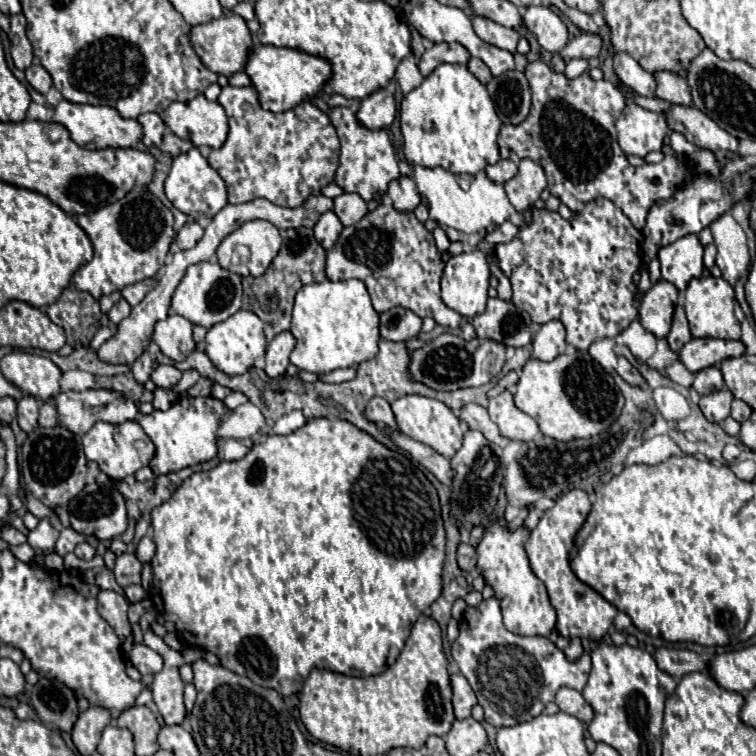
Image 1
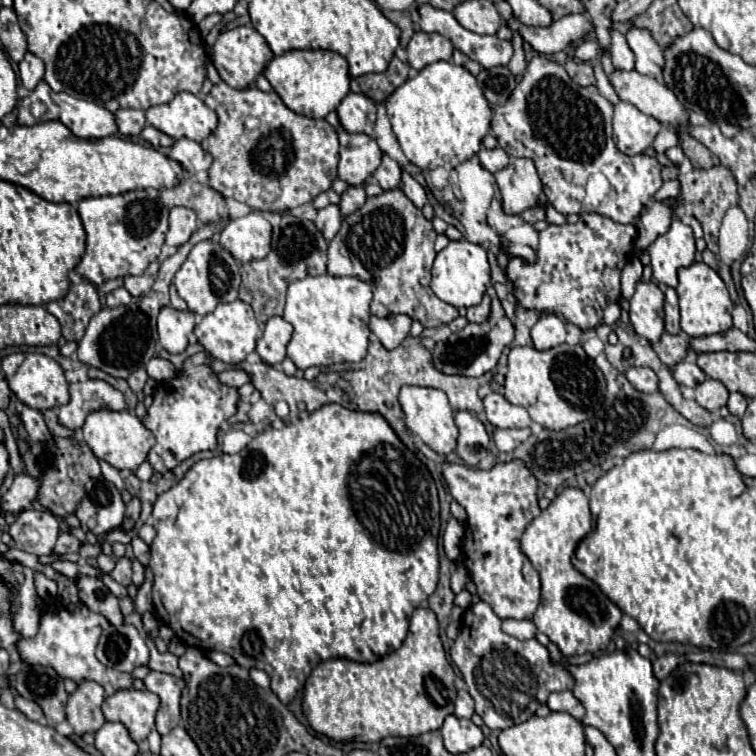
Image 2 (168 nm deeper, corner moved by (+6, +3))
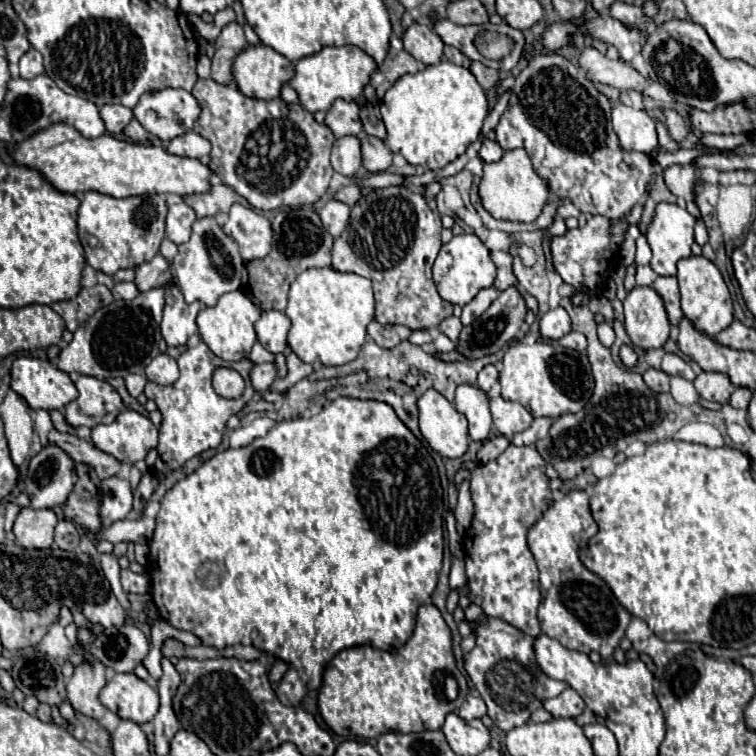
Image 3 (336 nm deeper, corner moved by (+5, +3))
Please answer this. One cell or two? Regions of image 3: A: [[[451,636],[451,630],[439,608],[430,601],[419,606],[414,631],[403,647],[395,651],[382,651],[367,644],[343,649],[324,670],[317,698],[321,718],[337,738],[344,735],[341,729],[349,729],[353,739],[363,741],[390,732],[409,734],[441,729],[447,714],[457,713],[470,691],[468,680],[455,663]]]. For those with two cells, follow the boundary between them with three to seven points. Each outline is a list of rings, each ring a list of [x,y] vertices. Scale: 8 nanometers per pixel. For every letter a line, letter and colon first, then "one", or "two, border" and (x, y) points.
A: one

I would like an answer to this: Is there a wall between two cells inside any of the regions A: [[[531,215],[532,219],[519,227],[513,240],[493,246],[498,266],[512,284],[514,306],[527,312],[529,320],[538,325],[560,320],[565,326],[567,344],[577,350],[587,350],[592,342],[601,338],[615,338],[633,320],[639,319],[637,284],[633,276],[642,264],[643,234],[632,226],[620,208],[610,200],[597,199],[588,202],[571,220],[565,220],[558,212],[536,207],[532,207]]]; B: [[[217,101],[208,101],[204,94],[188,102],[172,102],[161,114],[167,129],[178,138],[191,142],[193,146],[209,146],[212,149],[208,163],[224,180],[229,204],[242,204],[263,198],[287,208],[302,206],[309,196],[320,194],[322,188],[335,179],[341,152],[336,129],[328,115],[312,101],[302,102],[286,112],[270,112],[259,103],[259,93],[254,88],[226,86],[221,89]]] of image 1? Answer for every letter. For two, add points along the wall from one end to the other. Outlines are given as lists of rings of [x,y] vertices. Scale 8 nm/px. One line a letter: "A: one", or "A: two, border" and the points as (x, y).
A: one
B: two, border (217, 101), (227, 117), (228, 128), (227, 135), (220, 146), (212, 149)

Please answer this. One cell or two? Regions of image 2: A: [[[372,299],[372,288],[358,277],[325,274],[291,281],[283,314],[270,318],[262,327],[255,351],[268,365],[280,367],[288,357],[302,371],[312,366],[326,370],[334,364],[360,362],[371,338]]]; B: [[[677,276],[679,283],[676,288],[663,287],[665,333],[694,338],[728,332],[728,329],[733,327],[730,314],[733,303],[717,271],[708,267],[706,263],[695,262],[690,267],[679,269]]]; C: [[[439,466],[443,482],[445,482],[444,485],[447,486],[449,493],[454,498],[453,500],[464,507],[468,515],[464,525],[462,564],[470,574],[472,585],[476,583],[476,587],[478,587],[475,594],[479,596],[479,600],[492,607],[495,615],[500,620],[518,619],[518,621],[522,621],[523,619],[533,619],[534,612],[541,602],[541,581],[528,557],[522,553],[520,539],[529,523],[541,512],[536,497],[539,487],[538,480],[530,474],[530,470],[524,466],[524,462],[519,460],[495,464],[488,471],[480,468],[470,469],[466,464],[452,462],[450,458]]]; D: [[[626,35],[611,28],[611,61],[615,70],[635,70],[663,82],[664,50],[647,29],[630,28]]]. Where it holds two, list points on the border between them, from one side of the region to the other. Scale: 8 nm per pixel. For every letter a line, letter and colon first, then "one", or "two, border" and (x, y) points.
A: two, border (281, 315), (292, 328), (291, 336), (286, 345), (287, 356)
B: two, border (675, 288), (678, 301), (679, 326), (682, 333)
C: one
D: two, border (625, 35), (627, 45), (634, 56), (635, 69)

